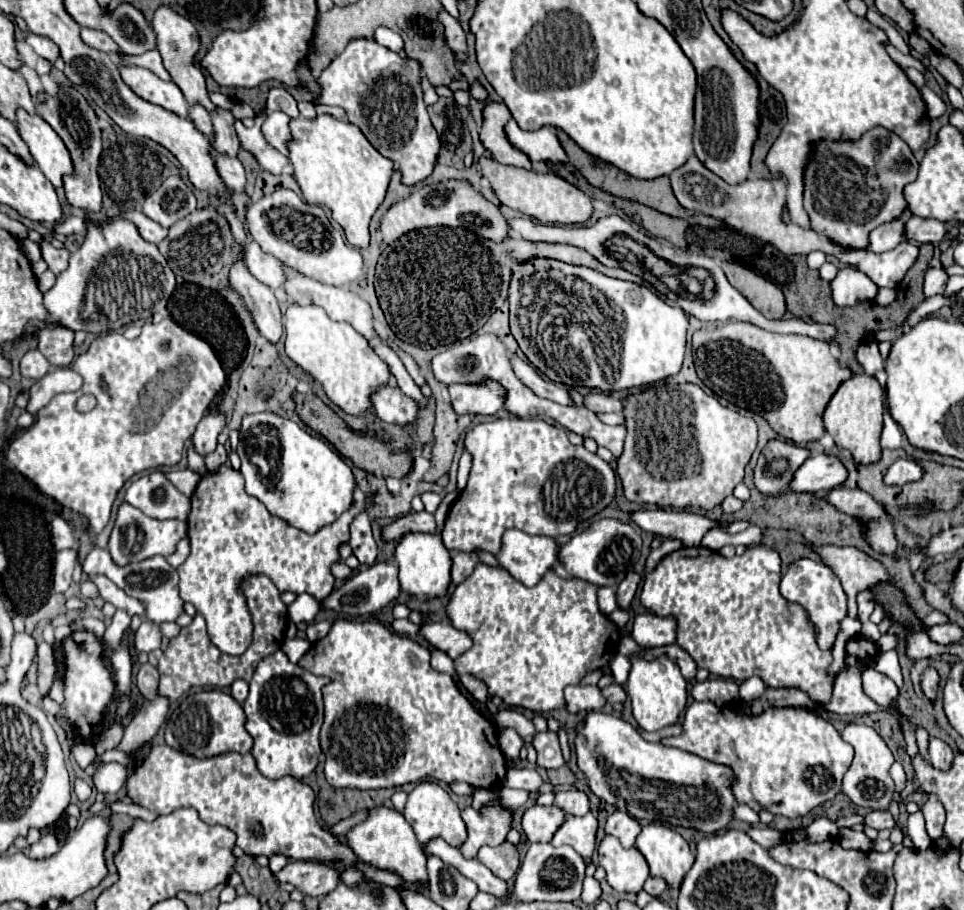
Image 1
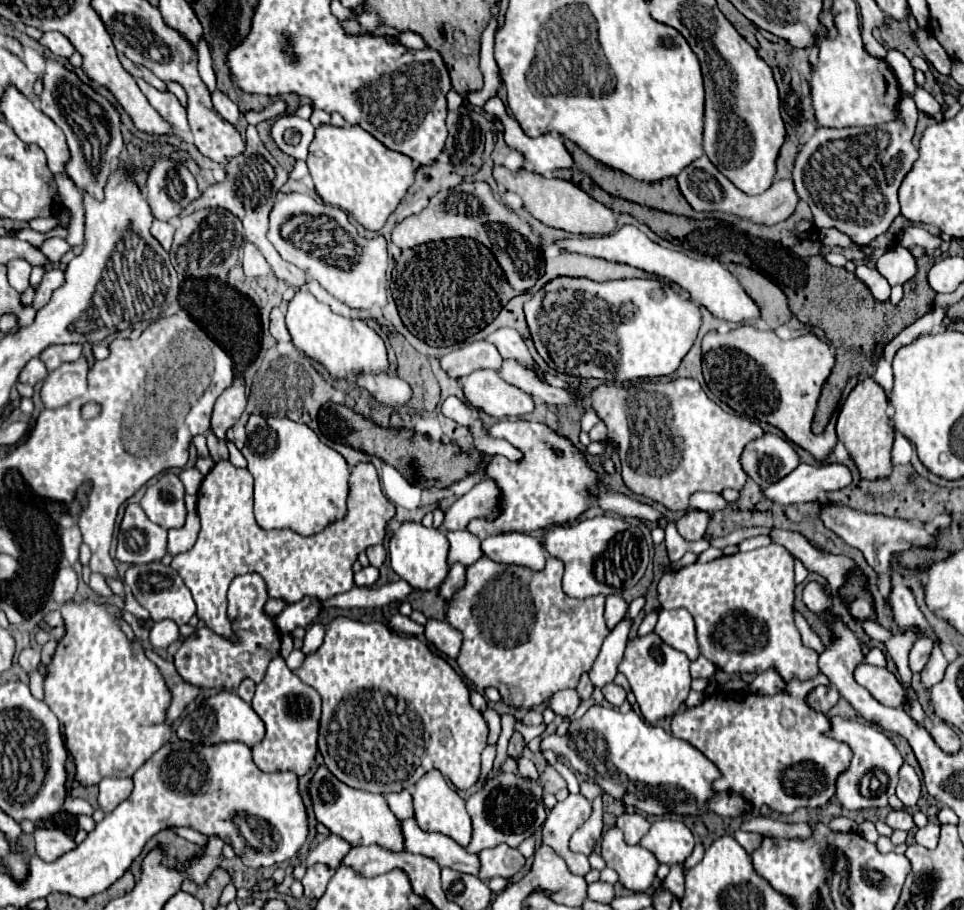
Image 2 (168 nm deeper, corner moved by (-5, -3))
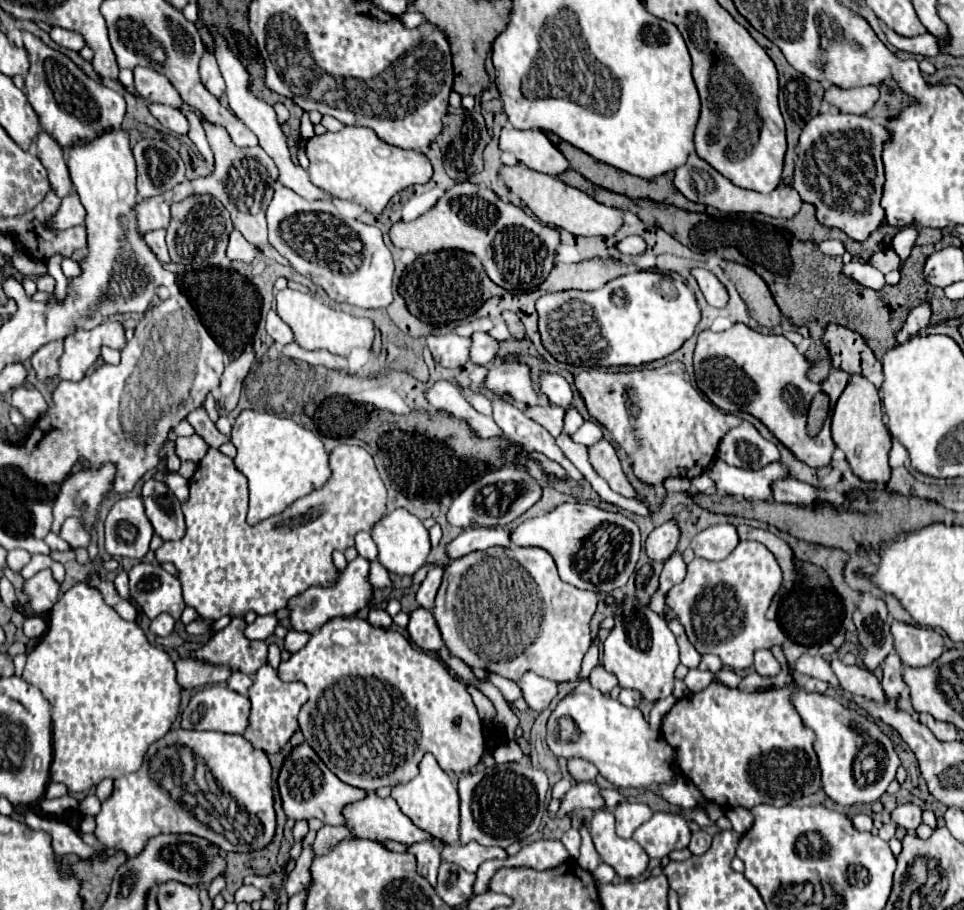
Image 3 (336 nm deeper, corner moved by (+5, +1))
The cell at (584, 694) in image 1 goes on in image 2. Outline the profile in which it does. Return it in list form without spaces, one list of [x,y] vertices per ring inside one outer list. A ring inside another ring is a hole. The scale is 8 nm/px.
[[[562,689],[562,691],[554,693],[554,697],[550,699],[548,705],[552,707],[552,711],[556,715],[568,717],[568,715],[572,715],[580,707],[580,697],[578,697],[576,689]]]

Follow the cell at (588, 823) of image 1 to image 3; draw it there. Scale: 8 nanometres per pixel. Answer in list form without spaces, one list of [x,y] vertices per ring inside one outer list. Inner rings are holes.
[[[568,829],[568,831],[562,835],[560,841],[562,841],[562,845],[568,849],[570,857],[572,857],[572,859],[578,859],[578,855],[580,855],[580,843],[582,843],[582,837],[580,837],[578,829]]]

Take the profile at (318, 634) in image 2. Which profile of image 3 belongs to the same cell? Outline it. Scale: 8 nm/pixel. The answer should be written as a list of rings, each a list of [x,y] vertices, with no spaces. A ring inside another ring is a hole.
[[[290,629],[288,635],[284,637],[284,649],[290,651],[290,653],[296,653],[296,651],[300,651],[308,643],[308,639],[310,639],[308,633],[300,633],[300,631]]]

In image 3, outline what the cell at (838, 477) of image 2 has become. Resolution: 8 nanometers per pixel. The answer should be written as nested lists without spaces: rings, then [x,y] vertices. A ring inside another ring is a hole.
[[[712,461],[704,473],[714,481],[714,487],[718,493],[744,497],[752,501],[766,501],[772,497],[772,483],[778,479],[788,477],[788,469],[782,467],[778,461],[772,465],[766,465],[764,469],[752,471],[752,469],[740,469],[734,465],[728,465],[726,461]]]

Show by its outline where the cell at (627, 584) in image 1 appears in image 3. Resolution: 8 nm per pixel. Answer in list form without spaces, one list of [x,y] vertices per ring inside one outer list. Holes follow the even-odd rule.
[[[588,679],[574,687],[556,705],[554,715],[558,715],[558,719],[552,719],[550,715],[546,741],[556,757],[588,759],[598,767],[600,775],[604,775],[618,787],[652,787],[670,783],[672,777],[678,775],[674,749],[662,739],[658,731],[650,729],[650,725],[642,717],[642,711],[638,707],[630,709],[609,695],[592,689]]]

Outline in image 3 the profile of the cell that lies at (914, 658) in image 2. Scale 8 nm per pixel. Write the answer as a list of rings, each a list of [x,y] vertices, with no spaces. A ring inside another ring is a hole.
[[[890,653],[888,659],[882,665],[884,671],[884,679],[882,679],[882,689],[886,693],[888,701],[898,701],[900,693],[906,689],[904,681],[902,681],[902,665],[900,665],[900,657],[896,653]]]

